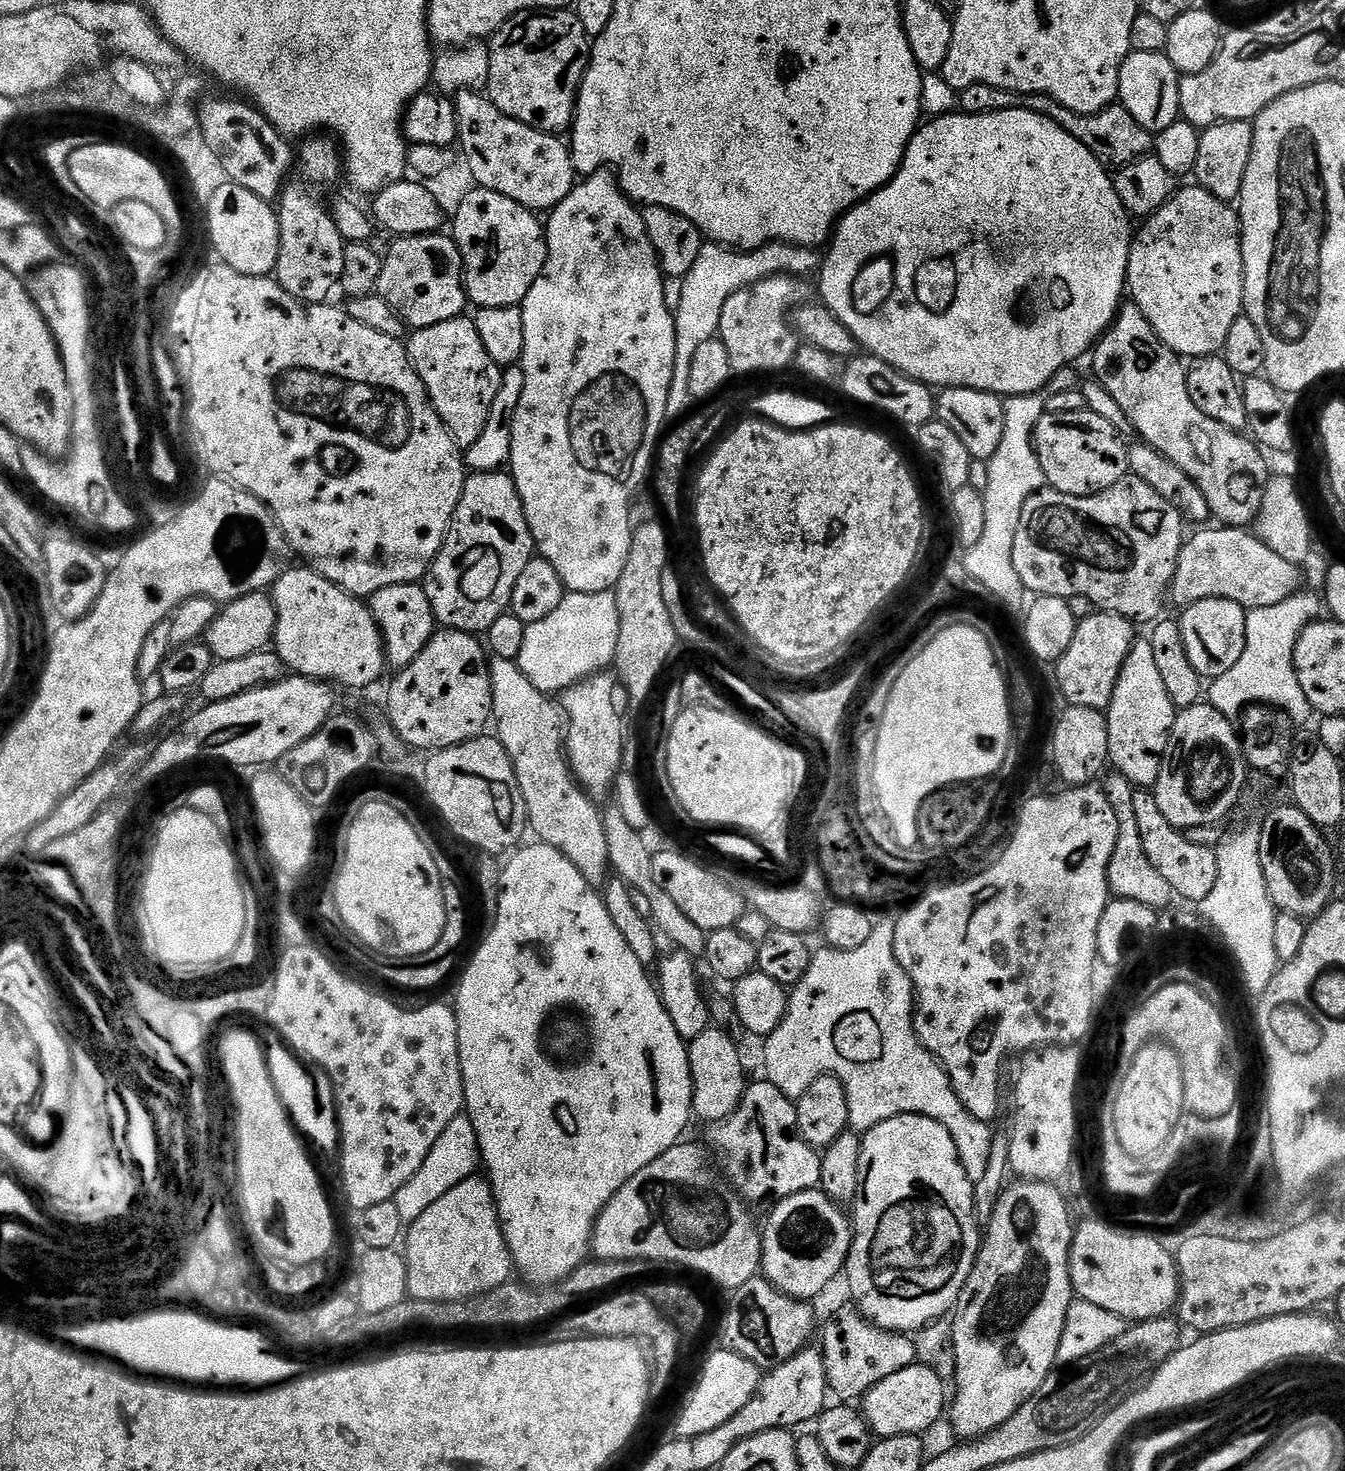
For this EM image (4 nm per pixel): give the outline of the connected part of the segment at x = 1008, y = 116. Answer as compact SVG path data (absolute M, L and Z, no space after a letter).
M1018 107L1007 108L1001 112L987 112L986 114L978 114L977 116L949 114L929 119L927 122L929 123L928 125L925 123L923 126L917 127L916 135L908 143L904 161L901 162L900 169L893 176L892 181L884 185L877 192L873 192L867 200L861 200L856 207L849 210L849 212L845 212L840 217L833 231L831 241L827 245L826 251L828 253L822 256L822 263L818 268L821 296L819 296L819 299L825 308L830 309L839 318L841 329L845 333L849 332L864 347L861 349L867 355L875 356L876 359L886 362L890 366L894 366L899 372L904 372L910 378L920 380L926 385L935 386L940 390L946 388L982 390L983 392L989 392L1001 398L1025 396L1026 394L1034 394L1035 392L1041 393L1043 388L1047 386L1047 383L1050 382L1050 378L1053 378L1054 374L1058 373L1058 370L1068 365L1075 365L1078 361L1076 359L1079 356L1085 355L1084 357L1087 357L1093 351L1096 341L1108 331L1112 321L1116 318L1116 313L1120 311L1122 301L1126 296L1126 285L1128 282L1128 259L1130 258L1132 238L1134 235L1134 224L1132 228L1132 223L1134 223L1133 217L1122 206L1109 169L1100 164L1098 158L1094 158L1094 154L1090 154L1090 150L1086 150L1086 146L1082 146L1082 142L1078 142L1078 138L1074 138L1065 128L1058 126L1058 122L1054 122L1042 114Z

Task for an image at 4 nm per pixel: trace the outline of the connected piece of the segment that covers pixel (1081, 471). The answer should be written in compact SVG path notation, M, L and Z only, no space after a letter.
M1092 411L1047 413L1036 423L1032 442L1036 446L1036 457L1042 466L1047 487L1056 492L1071 496L1093 496L1105 492L1129 475L1129 445L1124 444L1125 437Z

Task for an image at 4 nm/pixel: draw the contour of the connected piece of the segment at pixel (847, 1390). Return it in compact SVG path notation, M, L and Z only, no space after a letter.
M855 1307L840 1308L828 1321L823 1321L824 1365L828 1379L828 1391L833 1397L841 1396L841 1401L856 1402L865 1396L878 1382L886 1382L890 1374L898 1374L898 1370L906 1370L917 1363L915 1342L911 1335L903 1332L891 1332L871 1324L865 1316L861 1316Z

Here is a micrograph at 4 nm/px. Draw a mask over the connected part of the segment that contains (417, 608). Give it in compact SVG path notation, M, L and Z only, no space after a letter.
M419 583L386 586L378 590L367 601L367 605L384 638L384 658L389 669L399 670L410 666L410 662L414 662L414 658L418 658L418 654L422 654L422 650L430 642L432 633L437 631L438 625L430 606L430 598Z

